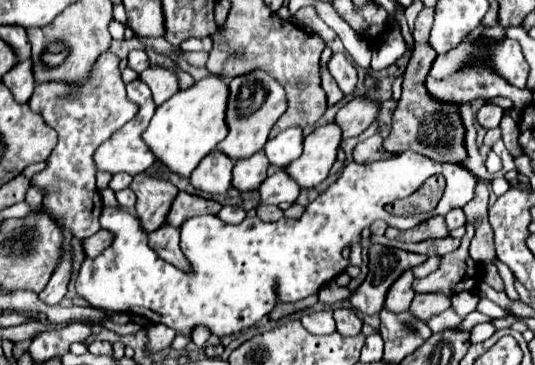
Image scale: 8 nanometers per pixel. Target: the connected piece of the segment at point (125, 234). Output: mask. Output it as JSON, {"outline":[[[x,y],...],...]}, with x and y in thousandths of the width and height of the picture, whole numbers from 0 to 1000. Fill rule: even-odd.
{"outline":[[[757,414],[735,436],[697,441],[697,447],[649,447],[641,474],[622,496],[585,556],[574,562],[563,600],[525,595],[514,611],[495,611],[484,595],[462,595],[447,616],[424,616],[406,589],[368,589],[350,600],[338,616],[338,688],[357,726],[357,742],[338,742],[320,721],[305,715],[290,688],[275,671],[275,638],[264,633],[260,600],[230,573],[204,573],[196,567],[189,584],[189,622],[211,638],[211,666],[178,710],[159,710],[151,721],[140,792],[148,814],[155,814],[170,841],[189,841],[200,852],[241,858],[267,868],[279,885],[305,885],[327,901],[331,918],[357,923],[368,896],[387,896],[402,923],[424,923],[447,912],[469,890],[477,890],[488,868],[503,863],[514,841],[514,825],[525,819],[529,830],[555,830],[570,814],[593,808],[604,781],[622,770],[637,753],[652,726],[675,726],[675,633],[690,622],[705,600],[720,600],[723,616],[742,622],[750,633],[772,627],[813,589],[836,589],[847,567],[869,567],[888,534],[888,479],[880,479],[869,458],[850,447],[813,447],[802,430],[791,430],[776,414]],[[813,479],[832,479],[836,512],[828,545],[802,589],[772,589],[772,595],[742,595],[727,589],[716,567],[727,551],[764,540],[776,529],[787,501]],[[656,671],[656,704],[645,710],[637,688]]]}

